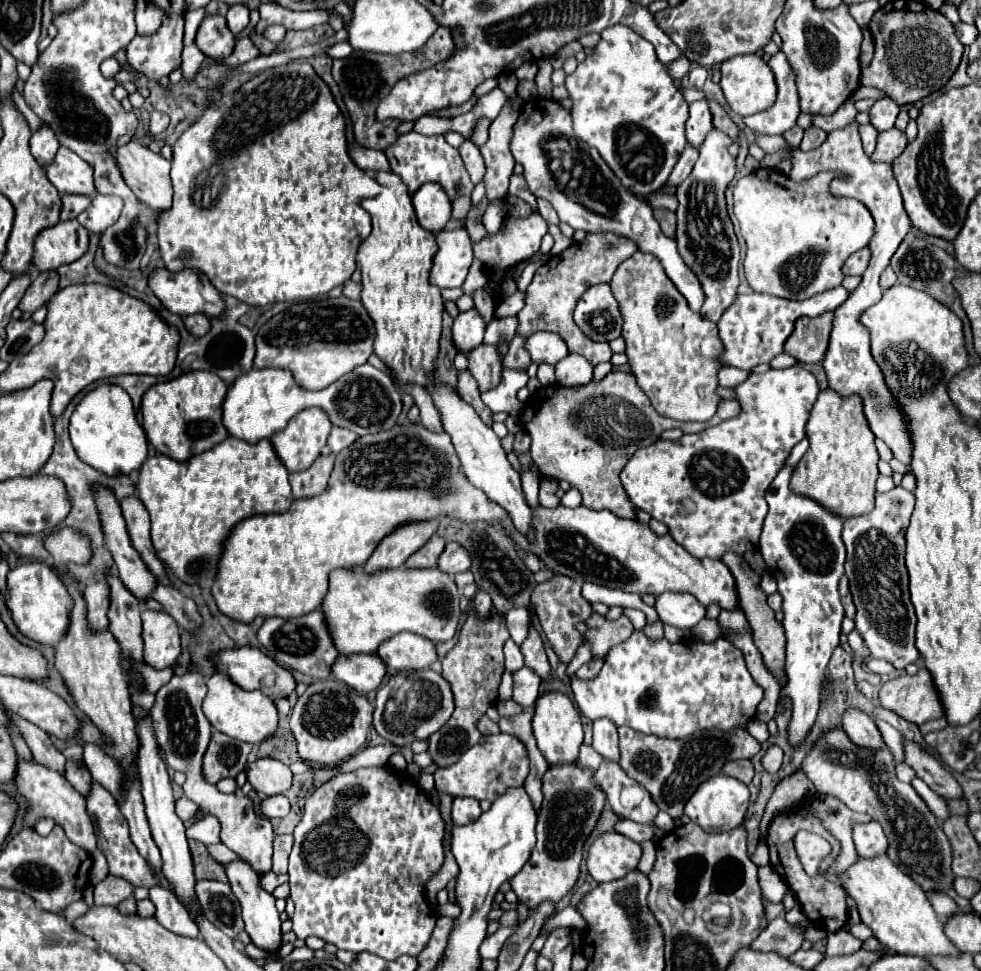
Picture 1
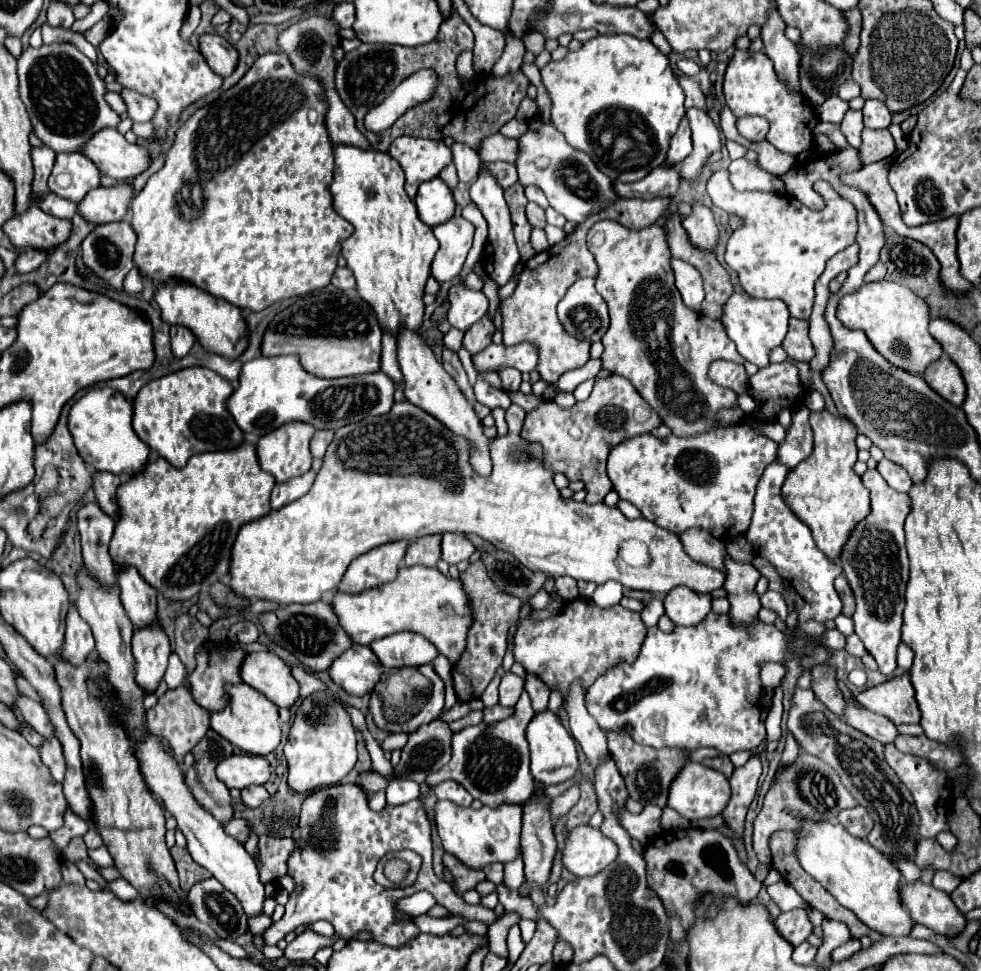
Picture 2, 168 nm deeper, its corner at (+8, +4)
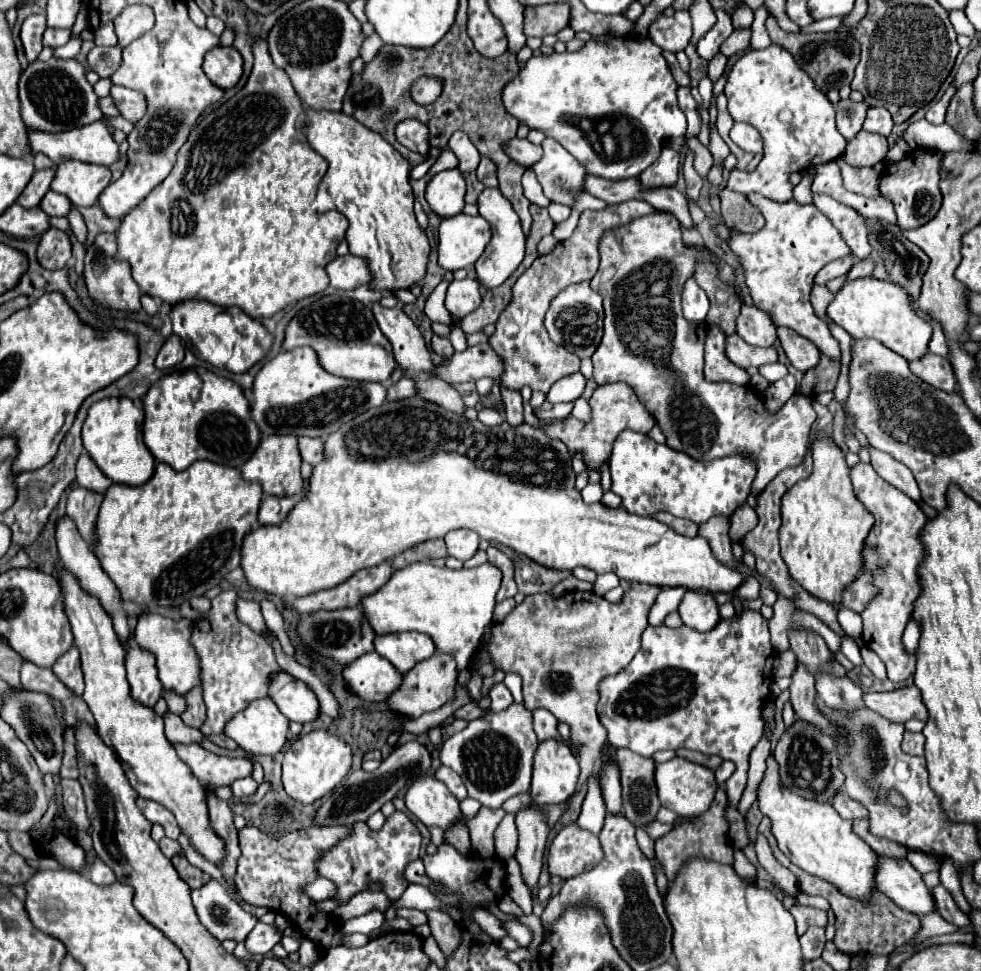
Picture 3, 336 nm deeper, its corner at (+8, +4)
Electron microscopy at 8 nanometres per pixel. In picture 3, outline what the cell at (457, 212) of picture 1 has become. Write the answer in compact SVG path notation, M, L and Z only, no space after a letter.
M445 148L445 150L439 154L437 162L429 168L429 176L435 176L435 174L439 174L439 172L443 172L443 170L451 170L451 168L457 168L457 160L455 160L455 154L453 154L449 148Z

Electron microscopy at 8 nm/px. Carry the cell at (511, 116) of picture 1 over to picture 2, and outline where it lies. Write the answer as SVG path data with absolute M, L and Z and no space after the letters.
M489 170L479 172L477 180L471 184L471 200L477 204L477 208L481 210L483 218L489 224L489 238L481 256L481 264L485 268L485 272L497 282L497 284L507 284L513 276L513 268L519 262L519 250L513 238L513 224L511 224L511 216L509 216L509 208L507 202L503 198L503 188L499 188L499 182L495 180L495 176L489 174Z

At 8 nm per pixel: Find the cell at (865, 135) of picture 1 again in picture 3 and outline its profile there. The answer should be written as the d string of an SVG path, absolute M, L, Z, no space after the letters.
M849 98L837 102L837 128L845 136L845 140L857 136L865 120L865 110L867 110L865 102L853 102Z

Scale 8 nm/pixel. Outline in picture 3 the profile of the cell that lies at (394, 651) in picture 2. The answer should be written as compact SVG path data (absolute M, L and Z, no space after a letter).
M397 632L375 638L375 652L387 658L401 674L435 654L435 644L421 632Z

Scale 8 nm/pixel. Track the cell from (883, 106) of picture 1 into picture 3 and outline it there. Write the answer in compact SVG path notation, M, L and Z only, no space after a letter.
M869 108L867 110L867 118L865 118L865 124L863 124L865 132L889 136L891 128L893 128L893 120L891 120L891 114L885 108Z

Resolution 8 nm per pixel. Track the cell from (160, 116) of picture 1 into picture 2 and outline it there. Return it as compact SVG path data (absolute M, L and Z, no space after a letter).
M123 90L123 100L127 102L127 114L133 122L149 122L151 116L155 116L155 100L149 96L143 96L135 90Z

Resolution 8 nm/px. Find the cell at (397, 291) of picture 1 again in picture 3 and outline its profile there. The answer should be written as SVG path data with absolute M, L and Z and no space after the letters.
M303 110L299 116L299 132L305 134L309 146L319 152L327 162L329 170L319 184L319 192L315 198L315 208L319 212L337 210L349 220L347 228L347 242L349 252L355 256L363 256L369 260L369 268L373 274L371 288L373 290L397 290L397 288L411 288L411 284L419 282L427 270L427 256L429 256L429 242L427 234L419 228L415 214L413 214L413 188L409 180L411 164L377 132L371 132L351 116L343 112L327 112L327 110Z

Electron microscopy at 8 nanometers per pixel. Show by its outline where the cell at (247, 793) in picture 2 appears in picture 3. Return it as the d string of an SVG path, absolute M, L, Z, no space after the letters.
M245 776L245 778L235 780L235 784L231 784L229 788L233 790L233 796L249 796L257 790L257 782L251 776Z

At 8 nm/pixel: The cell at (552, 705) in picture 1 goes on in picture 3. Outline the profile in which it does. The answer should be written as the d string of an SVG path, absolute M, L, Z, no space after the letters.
M545 740L535 752L529 794L535 804L549 806L569 800L579 780L579 762L567 744Z

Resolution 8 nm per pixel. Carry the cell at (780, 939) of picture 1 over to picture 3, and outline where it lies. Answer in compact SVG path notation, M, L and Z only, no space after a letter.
M793 904L789 912L795 918L797 924L797 934L801 936L809 926L825 926L827 924L827 912L813 908L813 906L803 906L803 904Z

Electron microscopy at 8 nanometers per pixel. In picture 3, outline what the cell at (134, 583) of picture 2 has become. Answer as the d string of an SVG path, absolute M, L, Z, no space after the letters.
M143 614L133 634L133 640L137 642L137 646L155 656L155 664L159 670L159 680L163 684L163 690L175 692L179 696L185 696L189 690L201 686L201 664L191 644L191 630L193 630L191 620L175 622L171 618L163 618L157 614Z

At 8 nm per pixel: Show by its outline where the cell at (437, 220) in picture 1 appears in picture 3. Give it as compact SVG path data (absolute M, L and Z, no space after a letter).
M453 168L453 170L439 172L427 184L425 198L433 212L437 212L443 218L449 218L463 210L465 192L467 192L467 182L463 172L459 172L459 168Z

